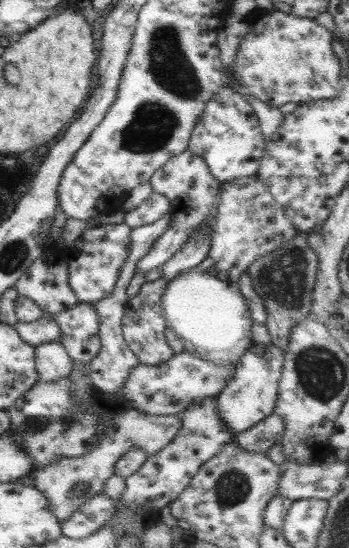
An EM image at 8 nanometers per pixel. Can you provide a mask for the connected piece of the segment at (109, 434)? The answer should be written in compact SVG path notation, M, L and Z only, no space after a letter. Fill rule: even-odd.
M134 408L127 409L119 413L118 416L114 416L111 423L103 431L97 431L99 441L92 444L83 455L79 457L57 457L53 463L48 463L45 467L30 474L34 479L32 486L38 489L39 493L42 493L50 506L50 511L54 513L54 517L58 519L59 523L64 523L74 515L74 509L86 505L87 500L104 492L105 484L108 478L114 475L116 463L123 454L126 454L130 449L142 449L147 456L155 455L170 444L170 441L181 431L181 427L182 423L178 414L159 416L146 414Z

